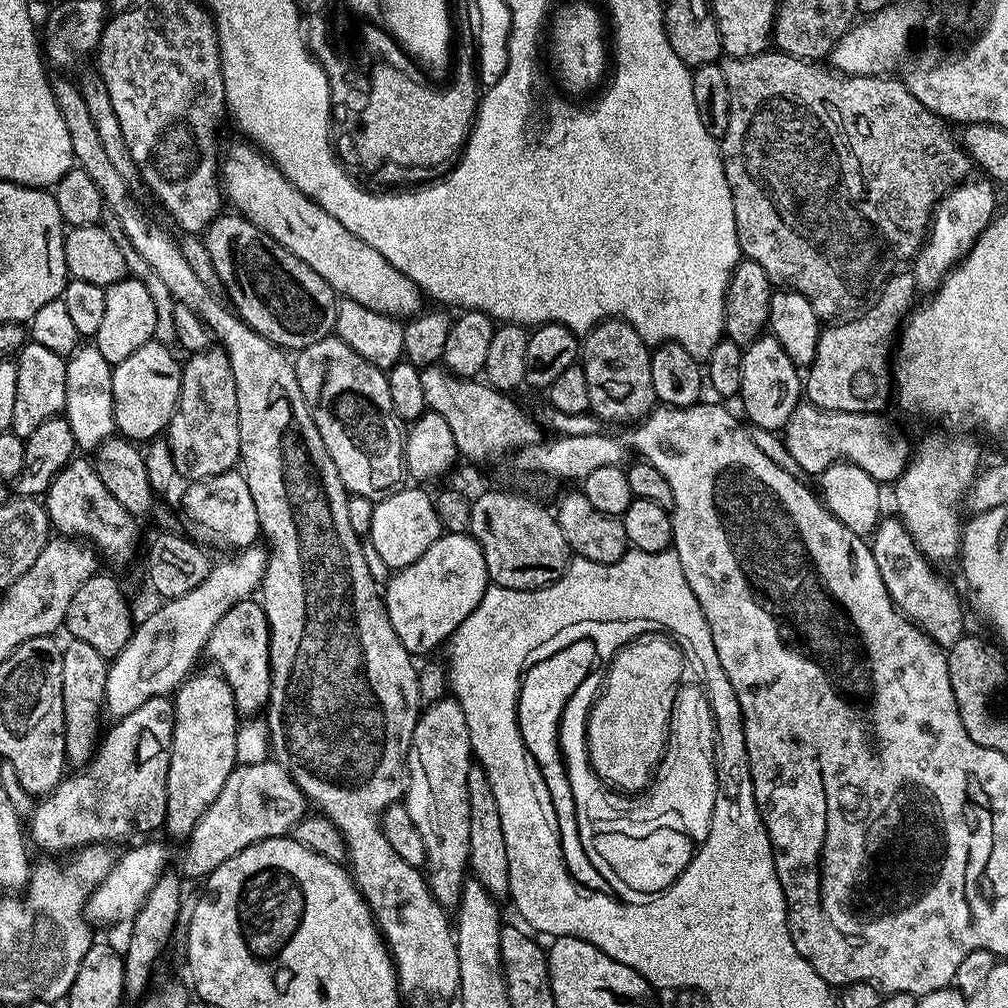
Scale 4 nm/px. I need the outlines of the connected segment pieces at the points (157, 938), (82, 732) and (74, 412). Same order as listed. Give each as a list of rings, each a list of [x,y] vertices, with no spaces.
[[[165,874],[154,886],[146,898],[146,902],[140,908],[138,914],[130,922],[132,933],[128,936],[128,945],[122,948],[124,958],[124,994],[125,997],[143,997],[149,991],[148,983],[152,980],[152,971],[164,952],[168,948],[178,920],[180,900],[185,895],[185,889],[180,889],[179,875]]]
[[[69,639],[67,643],[63,645],[64,653],[62,654],[62,702],[64,703],[66,754],[71,763],[84,766],[92,759],[98,737],[102,732],[100,712],[102,716],[109,661],[102,654],[98,654],[94,646],[86,642]]]
[[[84,342],[66,360],[66,402],[63,417],[70,422],[70,430],[74,430],[77,449],[94,450],[103,442],[109,440],[116,432],[114,422],[114,398],[112,397],[112,369],[113,365],[102,358],[102,350],[96,348],[95,343]]]

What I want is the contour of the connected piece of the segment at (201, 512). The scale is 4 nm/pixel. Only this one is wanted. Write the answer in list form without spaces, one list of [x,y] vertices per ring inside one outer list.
[[[233,470],[214,478],[191,481],[185,487],[183,504],[190,523],[197,524],[202,531],[209,532],[228,544],[233,544],[233,549],[251,548],[261,535],[258,510],[254,510],[254,497],[250,495],[250,486],[246,486],[243,471]]]

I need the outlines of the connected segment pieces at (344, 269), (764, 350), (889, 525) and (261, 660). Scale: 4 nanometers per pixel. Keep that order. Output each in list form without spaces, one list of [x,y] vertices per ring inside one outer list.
[[[251,143],[227,145],[222,156],[222,192],[239,215],[256,223],[290,254],[298,254],[306,266],[318,270],[329,286],[341,297],[362,302],[375,312],[397,318],[411,318],[421,311],[420,287],[402,270],[394,270],[374,246],[366,246],[362,238],[350,234],[334,214],[326,214],[298,186],[291,184],[276,165]]]
[[[771,334],[759,336],[753,344],[744,348],[742,362],[742,386],[738,403],[748,415],[751,427],[779,433],[786,426],[790,414],[802,403],[802,372],[792,361],[790,354],[782,350],[782,342]]]
[[[881,519],[871,537],[870,547],[874,562],[878,562],[878,574],[882,574],[882,582],[886,582],[892,601],[909,620],[945,650],[952,648],[954,642],[965,636],[964,608],[960,605],[960,596],[955,586],[920,551],[903,520]]]
[[[249,598],[238,601],[230,610],[226,610],[210,634],[206,656],[217,664],[213,665],[230,686],[237,713],[256,714],[260,707],[261,711],[268,704],[272,689],[272,667],[268,657],[268,619],[263,603]]]

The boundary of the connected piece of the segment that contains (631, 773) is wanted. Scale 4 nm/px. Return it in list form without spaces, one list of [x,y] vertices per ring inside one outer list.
[[[652,634],[623,645],[608,668],[604,689],[601,692],[599,689],[591,705],[592,713],[586,716],[588,762],[603,783],[624,794],[640,794],[647,789],[660,766],[660,759],[664,757],[664,745],[670,739],[668,720],[672,716],[676,689],[682,684],[680,675],[684,672],[684,660],[679,650],[667,639],[671,640],[664,634]]]

